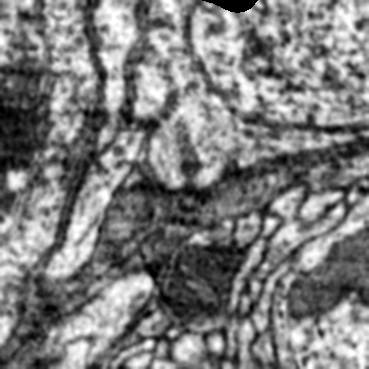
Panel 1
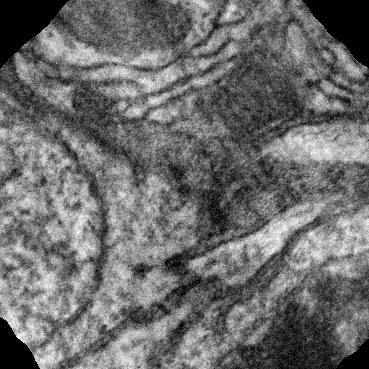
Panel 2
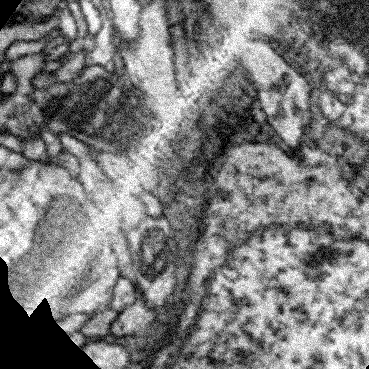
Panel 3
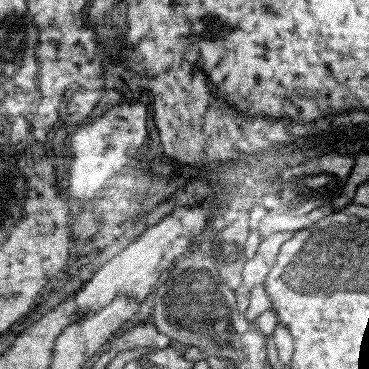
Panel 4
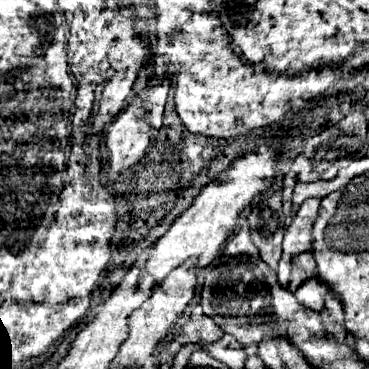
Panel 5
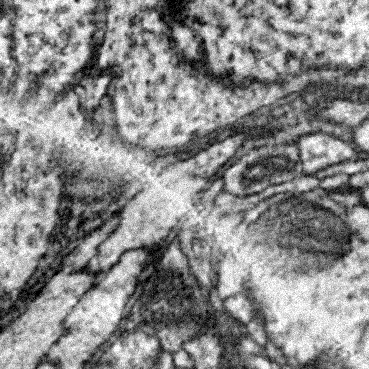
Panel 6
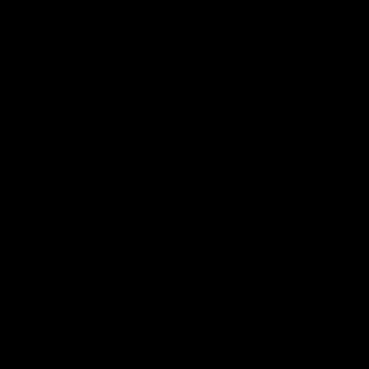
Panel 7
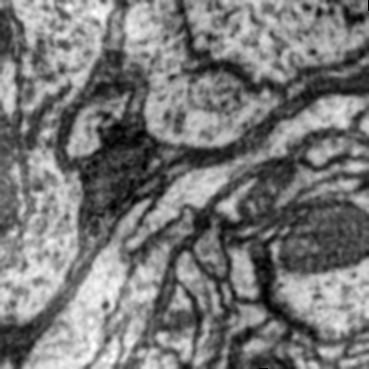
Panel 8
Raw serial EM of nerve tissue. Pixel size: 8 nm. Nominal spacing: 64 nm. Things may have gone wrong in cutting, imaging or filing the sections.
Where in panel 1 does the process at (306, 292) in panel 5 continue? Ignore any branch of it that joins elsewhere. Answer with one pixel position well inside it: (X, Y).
(263, 352)

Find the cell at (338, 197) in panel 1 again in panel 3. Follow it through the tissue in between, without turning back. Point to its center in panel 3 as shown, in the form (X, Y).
(133, 209)

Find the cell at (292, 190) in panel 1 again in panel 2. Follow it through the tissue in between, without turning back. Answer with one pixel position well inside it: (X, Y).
(136, 109)

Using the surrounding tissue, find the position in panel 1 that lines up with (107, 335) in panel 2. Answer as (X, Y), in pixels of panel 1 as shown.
(150, 20)

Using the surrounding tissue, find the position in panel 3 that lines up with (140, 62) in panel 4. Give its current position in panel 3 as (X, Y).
(331, 181)

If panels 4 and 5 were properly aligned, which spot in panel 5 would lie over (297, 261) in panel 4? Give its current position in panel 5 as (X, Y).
(336, 221)

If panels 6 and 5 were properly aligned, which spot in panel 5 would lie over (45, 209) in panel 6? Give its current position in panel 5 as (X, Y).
(110, 214)

